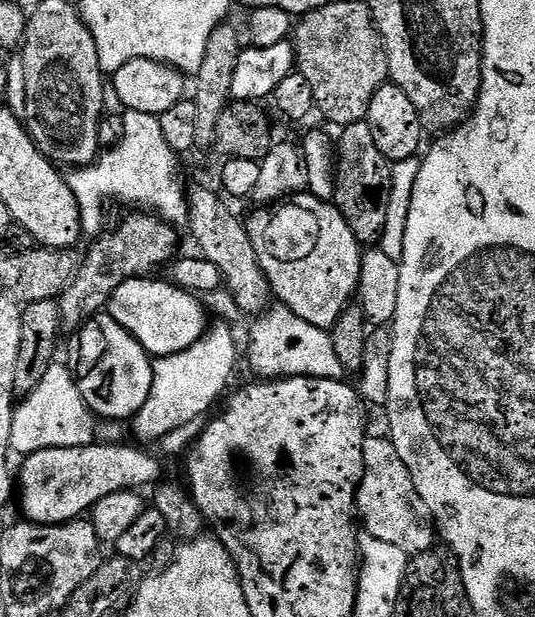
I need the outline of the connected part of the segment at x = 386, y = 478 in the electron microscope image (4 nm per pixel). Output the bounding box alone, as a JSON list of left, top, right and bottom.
[357,434,439,557]

